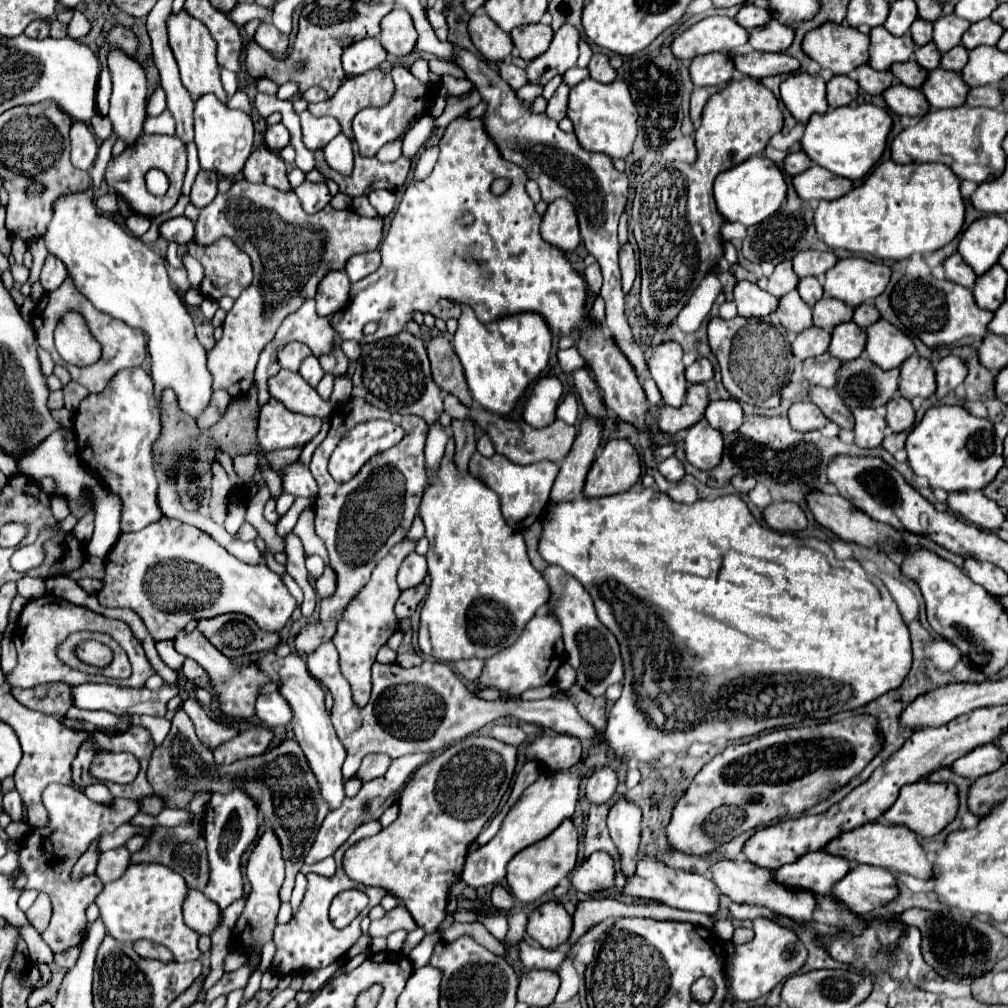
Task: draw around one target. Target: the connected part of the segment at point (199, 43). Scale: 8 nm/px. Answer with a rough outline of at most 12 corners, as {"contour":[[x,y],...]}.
{"contour":[[189,13],[169,15],[171,51],[191,97],[227,101],[217,45]]}

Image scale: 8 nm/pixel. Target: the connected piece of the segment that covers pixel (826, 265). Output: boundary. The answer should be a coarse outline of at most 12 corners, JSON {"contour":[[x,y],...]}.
{"contour":[[805,251],[793,257],[797,277],[821,277],[835,263],[831,251]]}

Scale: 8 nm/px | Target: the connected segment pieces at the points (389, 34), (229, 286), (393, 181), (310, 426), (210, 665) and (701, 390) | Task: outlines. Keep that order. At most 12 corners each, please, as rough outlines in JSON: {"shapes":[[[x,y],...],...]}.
{"shapes":[[[393,9],[381,21],[381,45],[407,55],[417,41],[413,19]],[[221,237],[187,243],[209,299],[237,299],[253,279],[249,255]],[[411,159],[395,163],[355,161],[351,175],[331,167],[317,171],[333,179],[351,199],[373,189],[395,191],[405,183]],[[269,399],[259,415],[265,451],[303,447],[319,417]],[[193,629],[175,651],[195,659],[215,685],[223,713],[247,719],[269,677],[235,665]],[[689,385],[679,409],[663,403],[655,413],[659,431],[673,435],[695,425],[709,397],[705,385]]]}

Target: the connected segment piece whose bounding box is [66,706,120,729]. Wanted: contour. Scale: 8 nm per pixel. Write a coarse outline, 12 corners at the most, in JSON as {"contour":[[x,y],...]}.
{"contour":[[75,706],[67,718],[80,718],[101,728],[114,728],[118,716],[107,711],[81,710]]}

